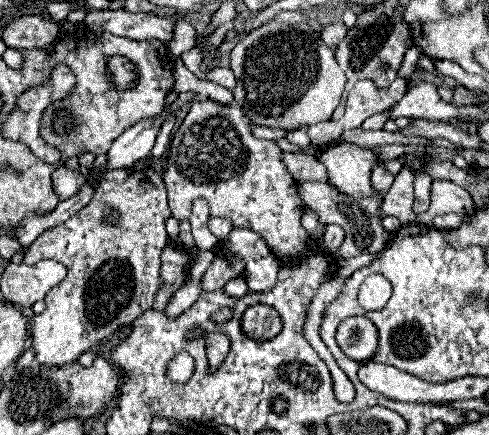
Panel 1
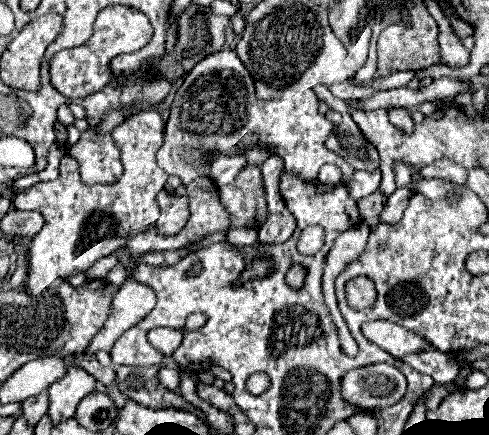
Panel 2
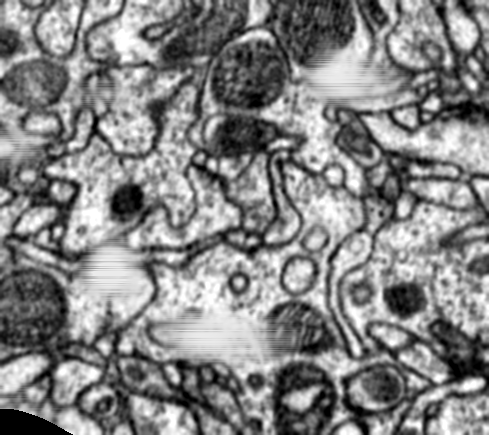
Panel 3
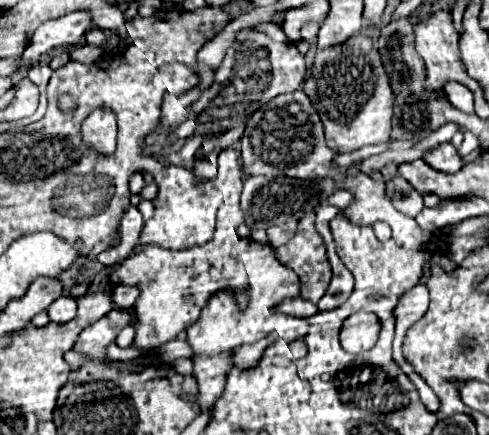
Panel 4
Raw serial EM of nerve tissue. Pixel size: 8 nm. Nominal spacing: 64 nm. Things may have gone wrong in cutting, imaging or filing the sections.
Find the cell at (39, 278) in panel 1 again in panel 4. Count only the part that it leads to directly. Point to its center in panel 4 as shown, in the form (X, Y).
(125, 298)

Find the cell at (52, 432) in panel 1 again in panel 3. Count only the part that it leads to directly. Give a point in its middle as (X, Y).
(8, 379)

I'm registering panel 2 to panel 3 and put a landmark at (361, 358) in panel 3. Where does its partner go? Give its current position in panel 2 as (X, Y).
(362, 358)

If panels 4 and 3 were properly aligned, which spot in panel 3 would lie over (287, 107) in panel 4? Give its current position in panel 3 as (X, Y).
(257, 44)

